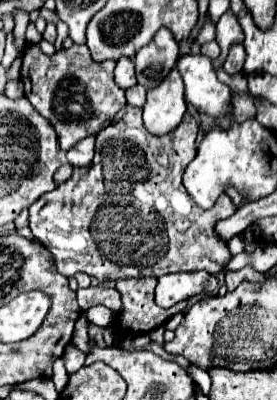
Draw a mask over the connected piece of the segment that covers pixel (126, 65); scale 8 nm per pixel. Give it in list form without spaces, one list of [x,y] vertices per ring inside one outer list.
[[[120,58],[114,70],[114,80],[120,88],[130,88],[136,84],[136,72],[134,72],[134,62],[130,58]]]

